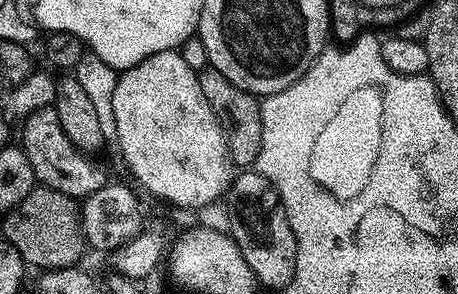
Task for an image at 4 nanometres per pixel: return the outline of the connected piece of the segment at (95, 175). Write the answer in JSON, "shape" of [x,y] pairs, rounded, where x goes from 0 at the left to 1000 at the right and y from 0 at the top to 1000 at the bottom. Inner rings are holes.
{"shape":[[[98,364],[72,371],[50,401],[52,446],[46,497],[59,541],[66,544],[81,619],[98,639],[135,650],[168,677],[186,677],[199,656],[214,650],[231,622],[231,602],[218,575],[199,561],[194,537],[153,486],[144,446],[127,412],[120,367]]]}

